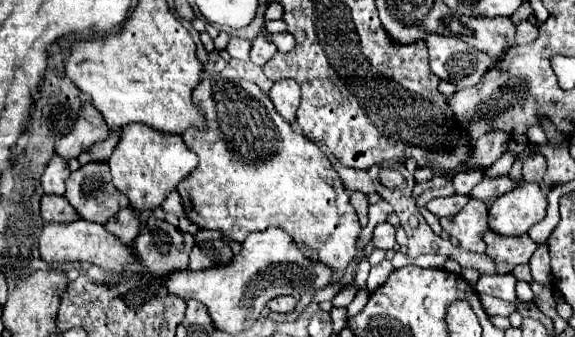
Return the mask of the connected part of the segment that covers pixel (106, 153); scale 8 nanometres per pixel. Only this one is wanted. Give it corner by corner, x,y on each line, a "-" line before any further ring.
111,132
111,136
109,136
107,140
97,142
95,146
91,146
91,150
83,152
83,154
79,156
79,164
83,166
83,164
95,162
95,160
97,160
97,162
107,162
109,156
111,156
111,152
115,150
117,142
119,142
119,132

